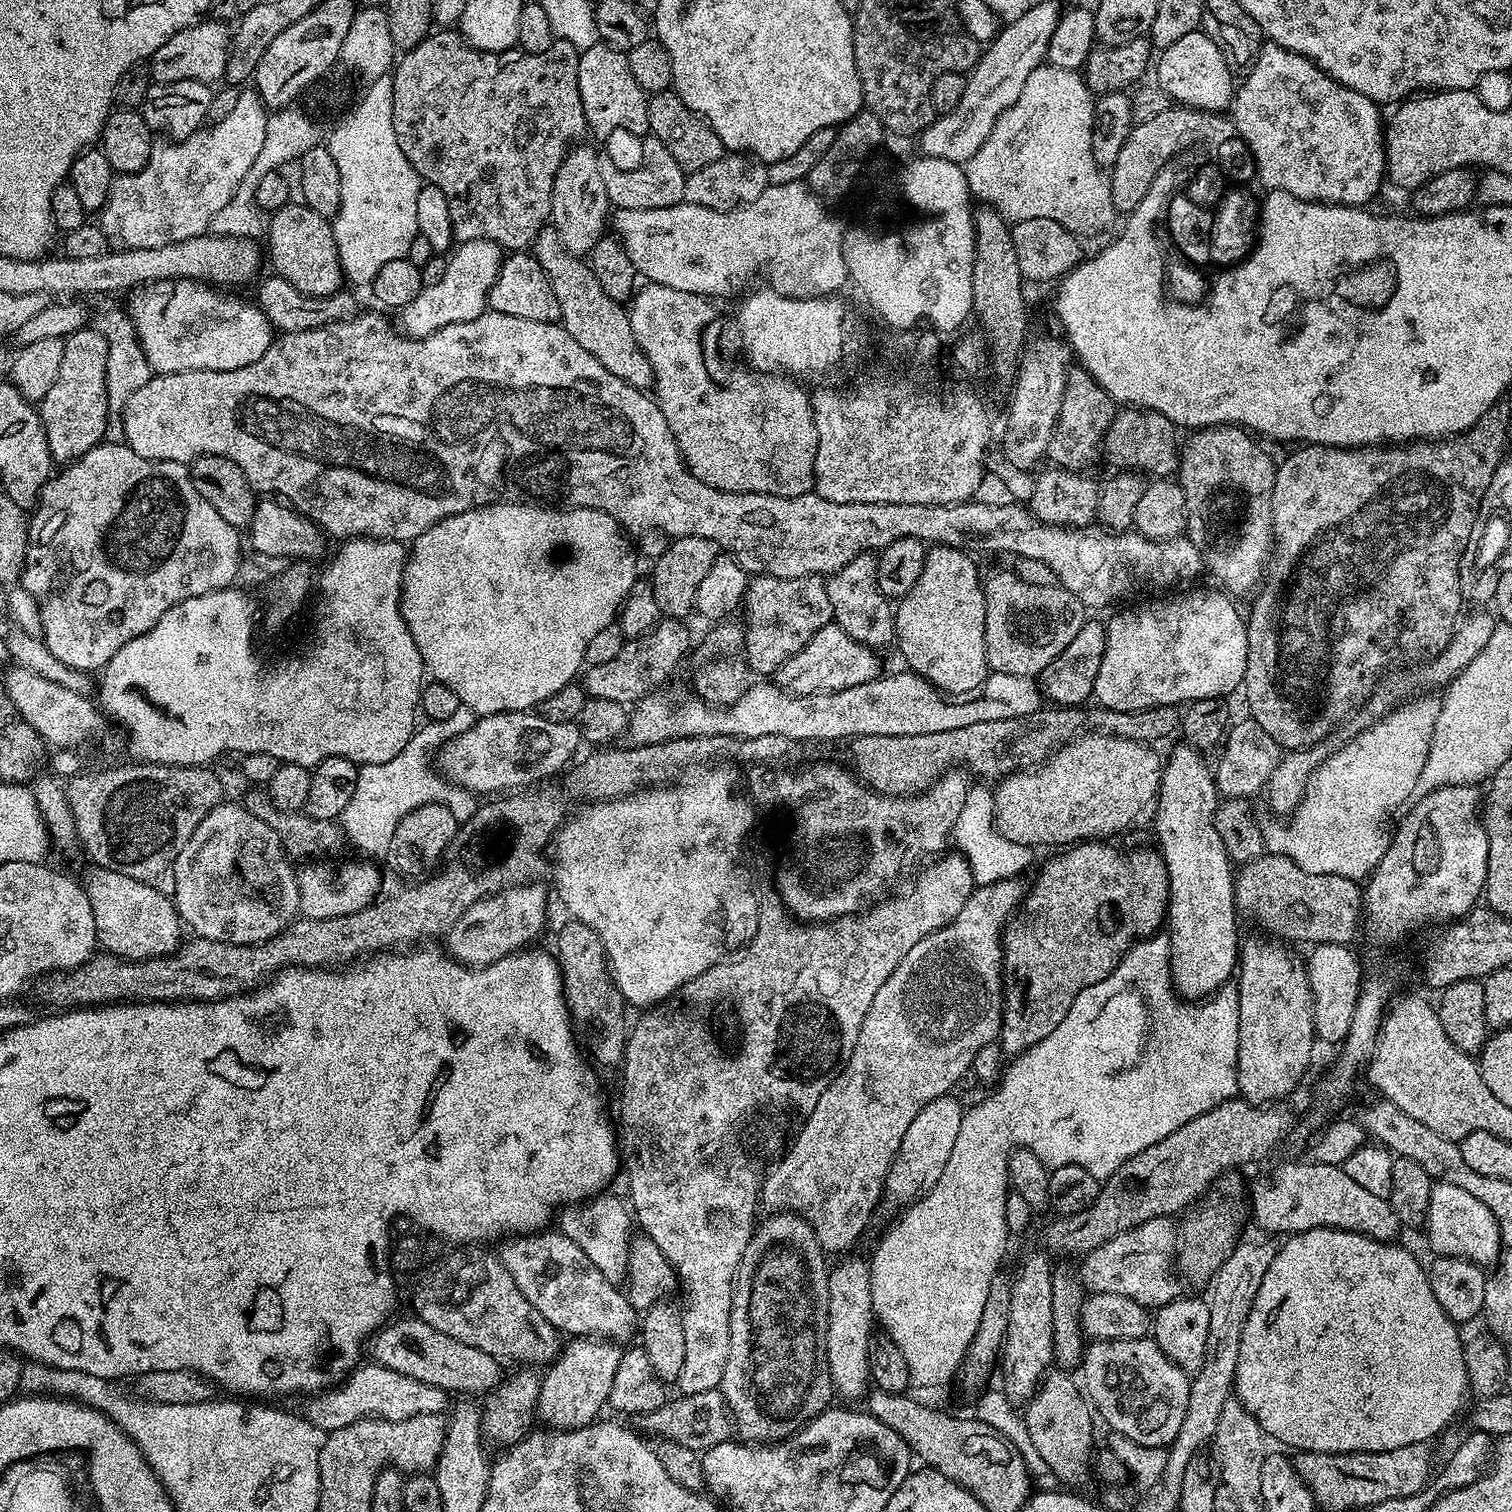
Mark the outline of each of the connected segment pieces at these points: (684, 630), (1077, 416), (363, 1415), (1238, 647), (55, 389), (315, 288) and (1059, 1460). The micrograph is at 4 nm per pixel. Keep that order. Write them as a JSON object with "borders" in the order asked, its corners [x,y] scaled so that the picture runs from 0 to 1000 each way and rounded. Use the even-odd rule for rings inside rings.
{"borders":[[[[439,409],[422,421],[413,423],[411,430],[403,438],[398,440],[388,440],[385,444],[385,452],[390,461],[401,462],[413,467],[420,466],[421,463],[435,457],[450,439],[455,431],[455,415],[447,409]]],[[[710,243],[704,252],[704,260],[701,262],[701,271],[698,272],[698,281],[692,304],[700,310],[720,311],[725,304],[728,304],[730,285],[736,274],[736,265],[733,264],[725,251],[718,243]]],[[[249,902],[239,903],[230,909],[226,915],[208,921],[202,930],[202,938],[214,947],[218,948],[240,938],[251,938],[266,940],[279,935],[293,936],[298,930],[296,920],[276,914],[270,909],[263,909]]],[[[809,391],[804,392],[786,392],[784,394],[778,394],[776,397],[765,397],[763,399],[754,399],[752,402],[746,402],[741,405],[735,411],[733,410],[731,419],[731,433],[727,441],[724,454],[724,463],[729,468],[733,468],[737,471],[755,471],[759,468],[768,468],[772,466],[783,467],[789,463],[804,463],[812,462],[815,457],[819,456],[824,446],[824,433],[825,432],[825,414],[821,405],[817,403],[817,399]]],[[[57,216],[42,225],[41,231],[41,242],[38,242],[38,250],[36,250],[36,255],[26,265],[25,272],[26,278],[30,284],[30,292],[34,298],[34,304],[37,306],[47,306],[54,300],[60,298],[63,294],[69,290],[69,285],[71,283],[73,273],[71,271],[71,261],[70,261],[70,245],[71,244],[71,229],[70,224],[67,224],[63,216]]],[[[192,134],[179,141],[178,146],[180,146],[176,148],[176,169],[182,182],[192,187],[192,189],[194,189],[200,196],[218,196],[228,190],[228,179],[218,144],[208,142],[208,139],[200,134]]],[[[704,906],[694,907],[693,909],[688,913],[688,917],[686,918],[685,921],[683,923],[682,926],[680,927],[679,931],[677,932],[676,938],[677,940],[677,942],[679,943],[679,946],[681,948],[681,954],[683,954],[683,960],[684,961],[684,963],[686,963],[686,964],[688,965],[688,967],[690,968],[691,970],[693,970],[694,972],[696,973],[702,981],[704,981],[702,982],[712,983],[709,981],[718,981],[720,979],[720,976],[722,977],[724,974],[724,957],[722,958],[722,937],[724,939],[724,934],[721,931],[720,927],[718,925],[718,921],[716,920],[715,916],[712,915],[712,913],[712,916],[711,914],[706,910],[708,909]]]]}

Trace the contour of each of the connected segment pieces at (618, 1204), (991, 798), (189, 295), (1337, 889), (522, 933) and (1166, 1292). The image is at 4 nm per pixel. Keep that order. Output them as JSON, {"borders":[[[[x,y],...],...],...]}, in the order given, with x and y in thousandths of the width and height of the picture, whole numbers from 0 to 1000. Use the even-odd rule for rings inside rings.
{"borders":[[[[395,790],[388,795],[374,798],[369,804],[369,813],[377,819],[377,821],[380,821],[380,824],[382,824],[382,827],[385,827],[385,829],[388,829],[388,832],[396,837],[396,840],[398,840],[398,845],[409,850],[415,843],[415,812],[419,812],[419,807],[413,794],[412,796],[409,792],[402,790]]],[[[647,519],[647,521],[646,519],[642,521],[640,525],[639,531],[636,533],[636,539],[632,544],[632,549],[630,550],[630,558],[633,558],[633,563],[642,573],[644,583],[648,586],[673,580],[683,570],[683,562],[681,559],[669,558],[659,550],[658,534],[661,532],[661,526],[661,521],[656,519]]],[[[103,185],[101,188],[91,190],[87,194],[87,199],[83,203],[84,208],[90,216],[97,239],[99,239],[101,247],[109,249],[118,246],[146,246],[157,245],[171,239],[173,234],[180,228],[181,218],[177,209],[169,200],[163,201],[156,196],[150,196],[150,192],[144,192],[132,185]]],[[[837,565],[832,567],[831,569],[827,569],[825,571],[819,572],[819,576],[816,579],[816,584],[815,585],[816,594],[817,595],[817,603],[821,606],[826,606],[831,611],[834,611],[837,614],[838,618],[841,620],[846,620],[849,623],[854,623],[852,622],[860,622],[864,626],[870,626],[872,624],[891,624],[895,624],[894,621],[897,619],[897,616],[901,614],[901,587],[897,583],[893,581],[888,581],[882,578],[866,578],[864,575],[861,575],[856,571],[853,567],[849,565]]],[[[357,583],[343,585],[341,587],[333,587],[331,590],[326,590],[325,593],[320,593],[313,597],[313,599],[311,599],[304,609],[295,617],[295,626],[298,632],[306,638],[319,639],[350,626],[354,622],[352,621],[359,615],[360,608],[362,606],[362,590],[358,585]]],[[[776,805],[761,806],[761,808],[755,808],[737,819],[734,821],[729,821],[724,827],[716,831],[714,837],[714,844],[717,846],[717,851],[720,855],[741,856],[742,858],[750,858],[756,865],[764,866],[771,864],[774,860],[781,859],[781,845],[778,837],[778,829],[779,827],[779,812]]]]}

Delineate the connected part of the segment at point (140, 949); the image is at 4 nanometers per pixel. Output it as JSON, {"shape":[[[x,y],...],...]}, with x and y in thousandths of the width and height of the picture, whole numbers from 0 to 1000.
{"shape":[[[62,573],[57,581],[57,589],[60,594],[60,602],[62,602],[62,612],[65,626],[69,630],[80,632],[82,635],[101,635],[103,632],[110,632],[116,629],[120,624],[119,614],[120,609],[116,604],[116,597],[102,586],[91,583],[83,578],[78,578],[72,574]]]}

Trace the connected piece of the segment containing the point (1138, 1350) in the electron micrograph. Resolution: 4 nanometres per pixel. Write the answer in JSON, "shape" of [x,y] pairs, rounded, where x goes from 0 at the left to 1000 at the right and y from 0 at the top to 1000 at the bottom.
{"shape":[[[764,886],[720,888],[716,900],[716,907],[719,925],[735,947],[741,947],[755,956],[770,958],[782,946],[784,927],[787,927],[787,910],[769,896]]]}

